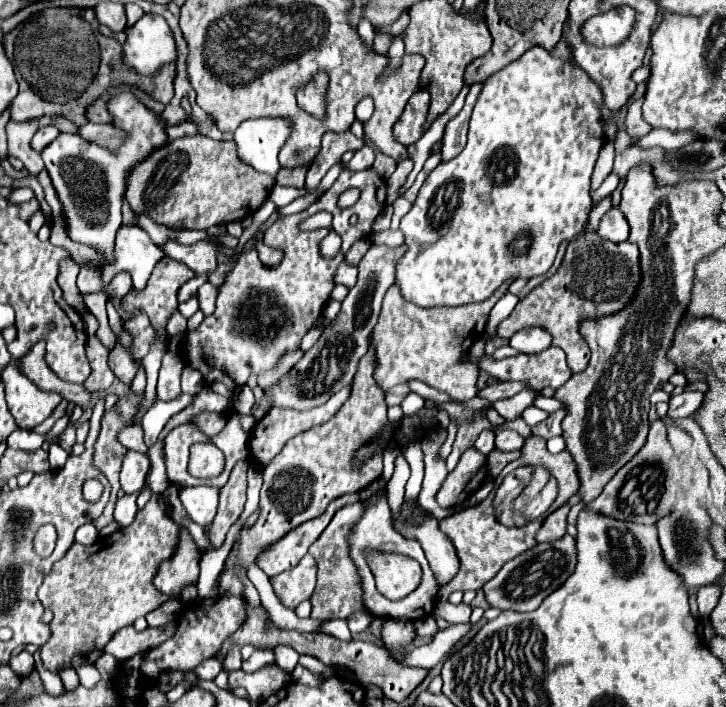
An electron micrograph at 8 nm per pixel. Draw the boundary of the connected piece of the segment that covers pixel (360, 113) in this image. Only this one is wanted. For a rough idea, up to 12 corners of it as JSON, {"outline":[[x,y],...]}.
{"outline":[[367,96],[357,104],[355,116],[361,124],[373,114],[373,100]]}

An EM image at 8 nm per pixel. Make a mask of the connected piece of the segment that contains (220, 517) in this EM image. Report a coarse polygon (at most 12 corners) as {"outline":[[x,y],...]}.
{"outline":[[246,459],[235,464],[221,488],[219,510],[209,532],[223,544],[235,514],[247,500]]}

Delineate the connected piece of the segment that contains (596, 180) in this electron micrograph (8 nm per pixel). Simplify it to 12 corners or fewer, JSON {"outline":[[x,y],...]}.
{"outline":[[605,142],[595,172],[591,192],[595,192],[613,170],[615,150]]}

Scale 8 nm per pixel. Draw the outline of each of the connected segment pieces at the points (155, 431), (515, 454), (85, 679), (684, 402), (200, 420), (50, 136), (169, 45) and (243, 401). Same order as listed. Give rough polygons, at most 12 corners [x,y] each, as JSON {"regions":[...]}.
{"regions":[[[183,393],[169,402],[155,402],[143,416],[145,444],[153,448],[167,420],[193,396]],[[492,450],[487,455],[490,476],[498,476],[520,451]],[[97,668],[81,670],[81,684],[95,688],[99,682]],[[685,390],[669,400],[669,418],[691,416],[705,400],[703,392]],[[201,412],[193,422],[206,436],[217,436],[227,417],[216,412]],[[53,124],[39,128],[31,146],[41,152],[59,136]],[[145,14],[125,28],[121,62],[155,76],[177,60],[163,16]],[[248,385],[237,390],[233,408],[243,415],[251,413],[255,403]]]}

